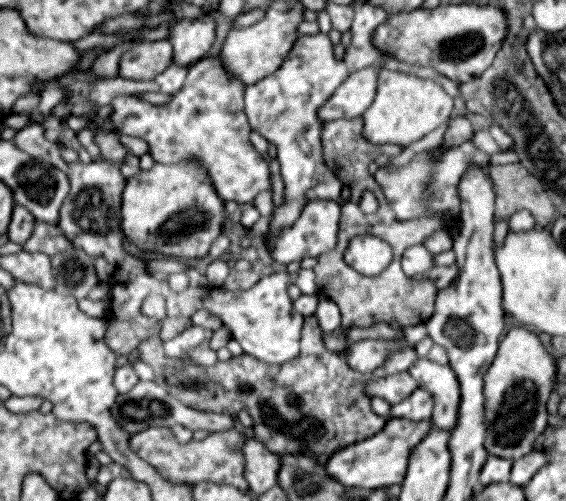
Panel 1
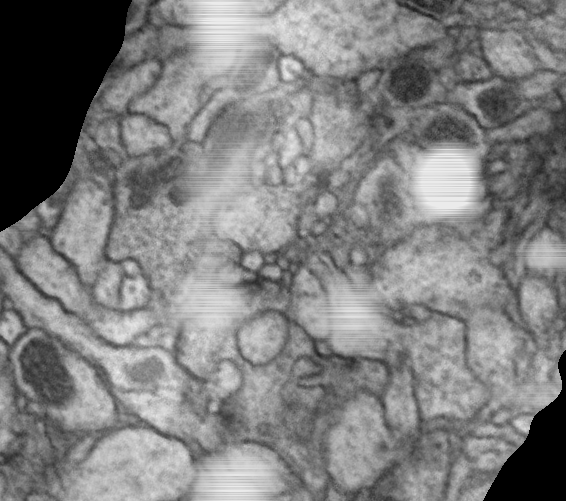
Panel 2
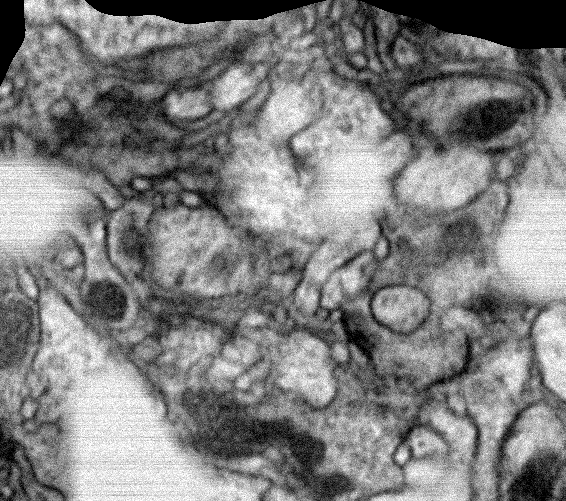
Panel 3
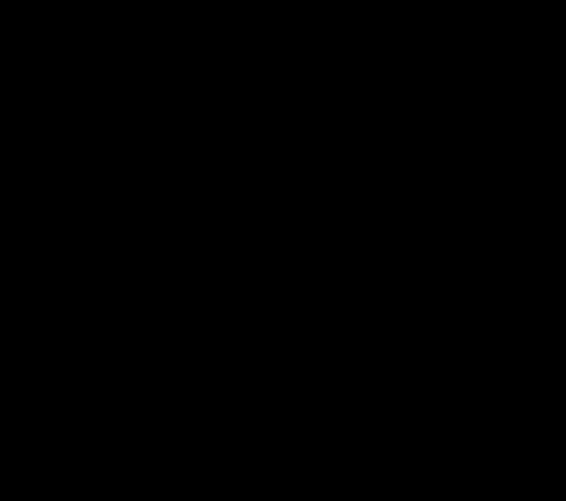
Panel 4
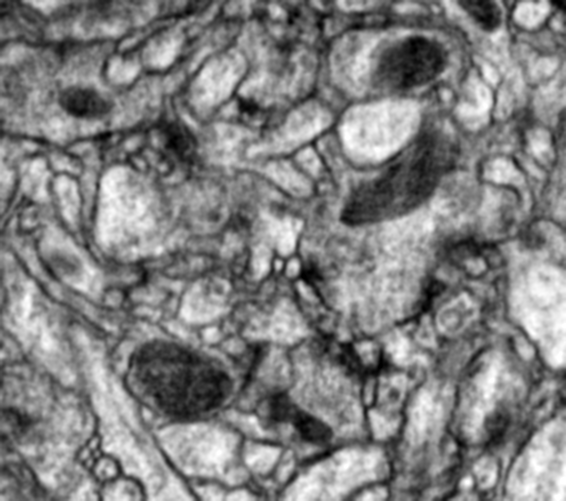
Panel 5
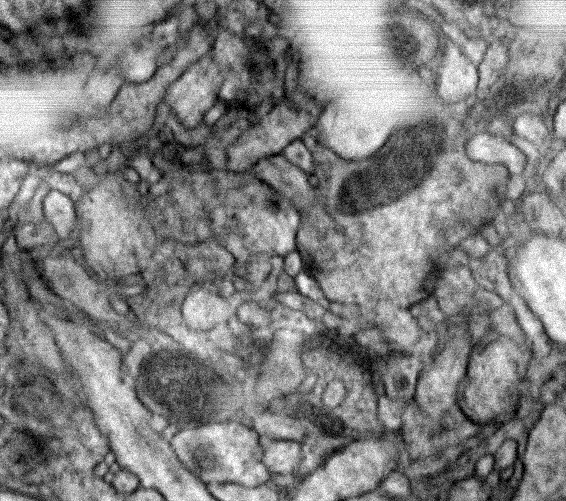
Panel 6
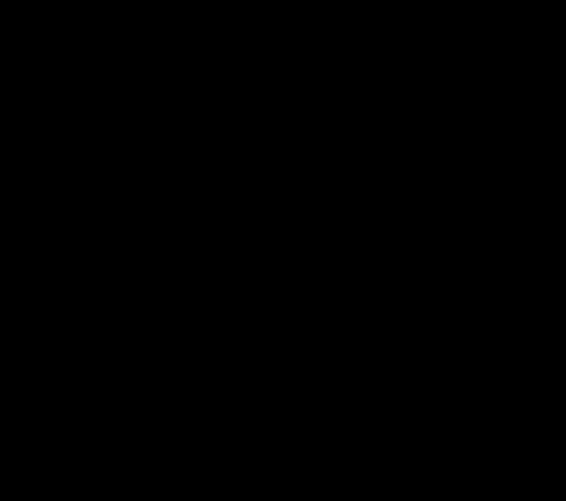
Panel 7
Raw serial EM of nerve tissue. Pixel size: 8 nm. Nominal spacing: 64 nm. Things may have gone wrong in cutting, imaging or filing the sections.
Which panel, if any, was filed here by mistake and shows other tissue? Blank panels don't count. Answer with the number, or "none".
none

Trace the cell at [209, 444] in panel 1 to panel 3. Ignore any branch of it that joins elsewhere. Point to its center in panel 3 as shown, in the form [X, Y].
[227, 499]

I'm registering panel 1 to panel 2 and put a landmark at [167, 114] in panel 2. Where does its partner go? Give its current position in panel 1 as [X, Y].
[231, 456]

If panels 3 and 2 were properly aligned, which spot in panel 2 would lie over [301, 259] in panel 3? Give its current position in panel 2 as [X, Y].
[352, 272]

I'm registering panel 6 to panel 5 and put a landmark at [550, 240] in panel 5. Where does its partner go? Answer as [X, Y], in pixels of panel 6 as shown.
[546, 213]

